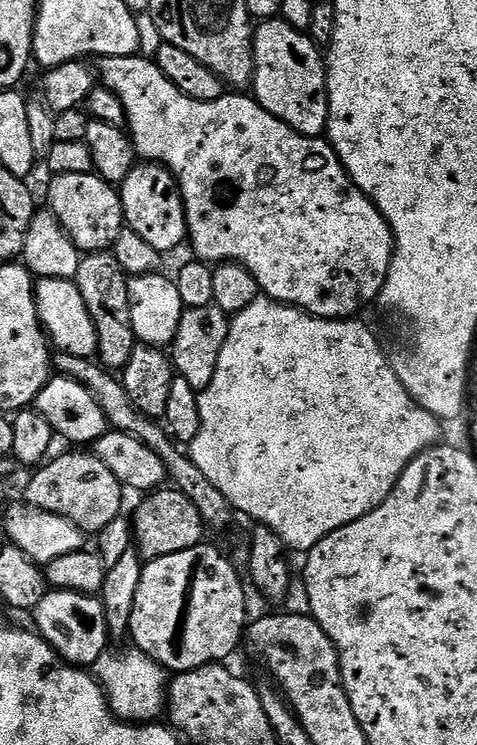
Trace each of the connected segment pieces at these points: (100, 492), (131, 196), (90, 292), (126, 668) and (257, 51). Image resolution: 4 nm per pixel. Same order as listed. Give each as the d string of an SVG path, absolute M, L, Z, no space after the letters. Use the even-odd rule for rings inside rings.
M68 450L65 456L49 459L43 466L37 467L32 476L32 481L28 484L27 503L34 508L40 508L43 512L53 512L59 516L65 516L68 520L73 520L78 527L83 528L85 533L99 534L110 522L114 522L116 516L121 515L124 504L125 489L110 474L110 470L103 462L88 450Z
M155 162L137 163L136 168L130 170L130 178L119 185L118 191L124 207L125 225L138 234L138 238L150 242L150 246L154 246L154 250L161 254L168 254L180 243L185 243L188 223L184 213L184 199L171 170Z
M111 251L89 252L80 257L75 282L86 301L86 310L90 310L90 318L94 318L94 328L98 330L99 363L108 370L124 369L138 343L134 326L130 326L129 279Z
M135 646L127 647L121 652L109 650L102 653L98 662L91 665L90 671L108 700L109 710L119 720L137 726L151 724L165 715L170 676L161 664L154 662L154 658L150 658L143 650Z
M279 18L265 20L255 25L252 57L256 67L250 85L254 99L295 132L323 137L328 126L328 74L325 57L311 36Z

